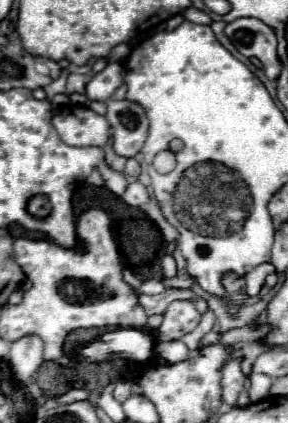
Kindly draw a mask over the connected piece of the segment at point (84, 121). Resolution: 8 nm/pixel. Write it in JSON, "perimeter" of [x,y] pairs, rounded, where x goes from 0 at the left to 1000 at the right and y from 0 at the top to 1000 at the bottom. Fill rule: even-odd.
{"perimeter":[[[212,253],[184,272],[184,300],[205,324],[253,348],[358,348],[378,329],[372,281],[302,253]]]}

